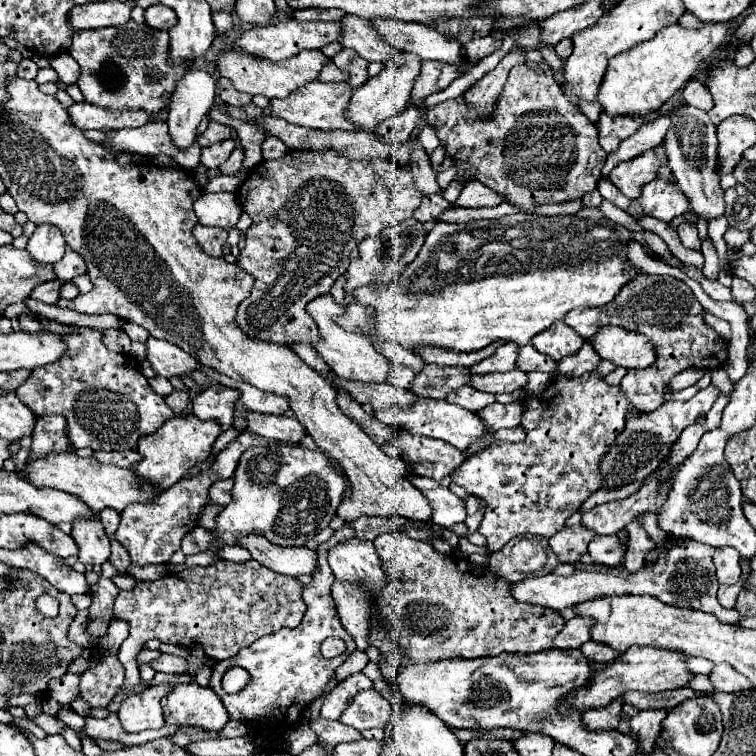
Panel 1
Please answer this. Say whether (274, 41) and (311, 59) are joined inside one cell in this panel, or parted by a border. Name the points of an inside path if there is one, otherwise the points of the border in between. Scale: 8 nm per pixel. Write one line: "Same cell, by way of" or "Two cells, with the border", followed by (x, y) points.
Two cells, with the border (249, 52), (251, 55), (259, 57), (259, 59), (277, 62), (297, 56), (301, 51), (305, 51), (305, 49), (321, 50)

